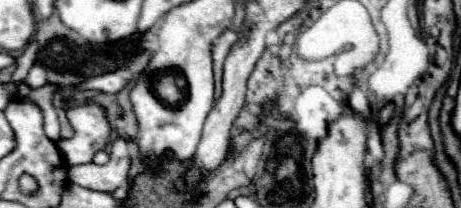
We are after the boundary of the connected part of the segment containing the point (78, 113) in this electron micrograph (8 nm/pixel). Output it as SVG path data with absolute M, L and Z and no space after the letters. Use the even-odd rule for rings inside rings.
M75 105L67 111L67 117L75 129L75 137L59 141L59 151L69 167L79 163L91 163L93 155L107 145L111 127L105 119L101 105Z

